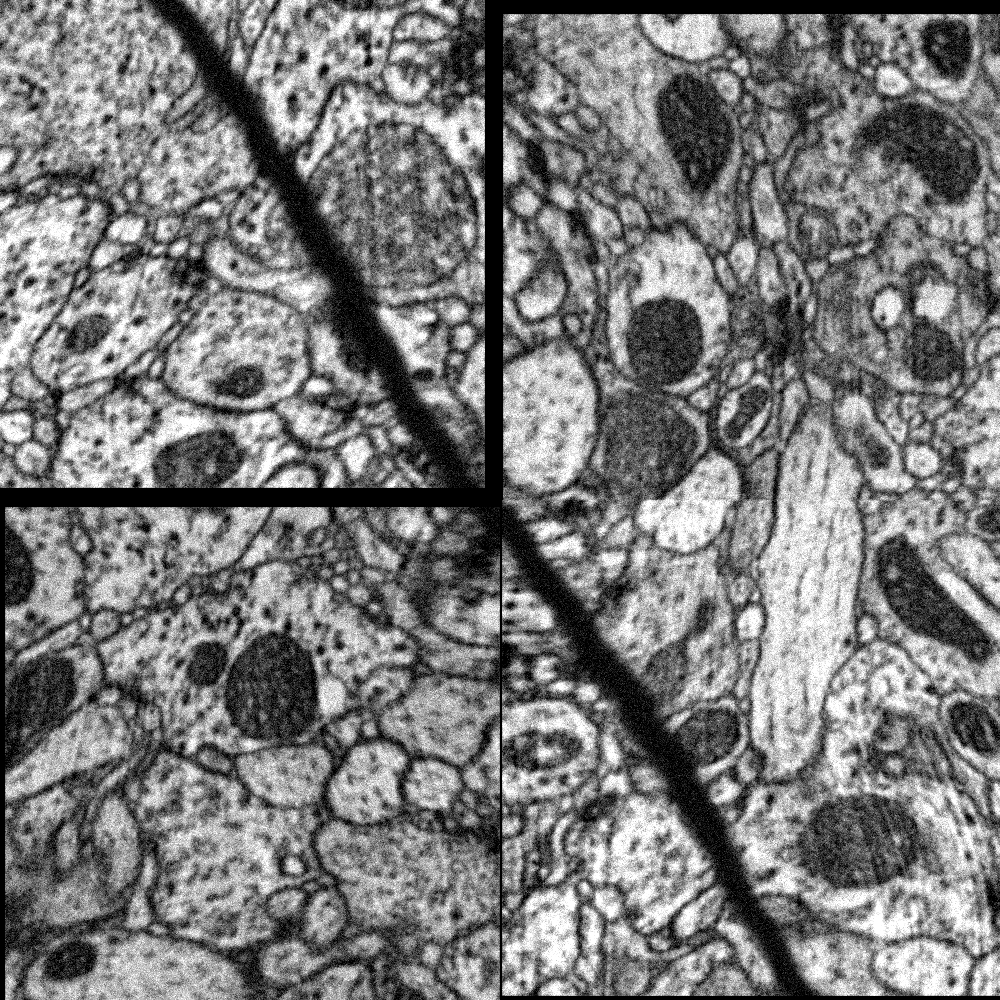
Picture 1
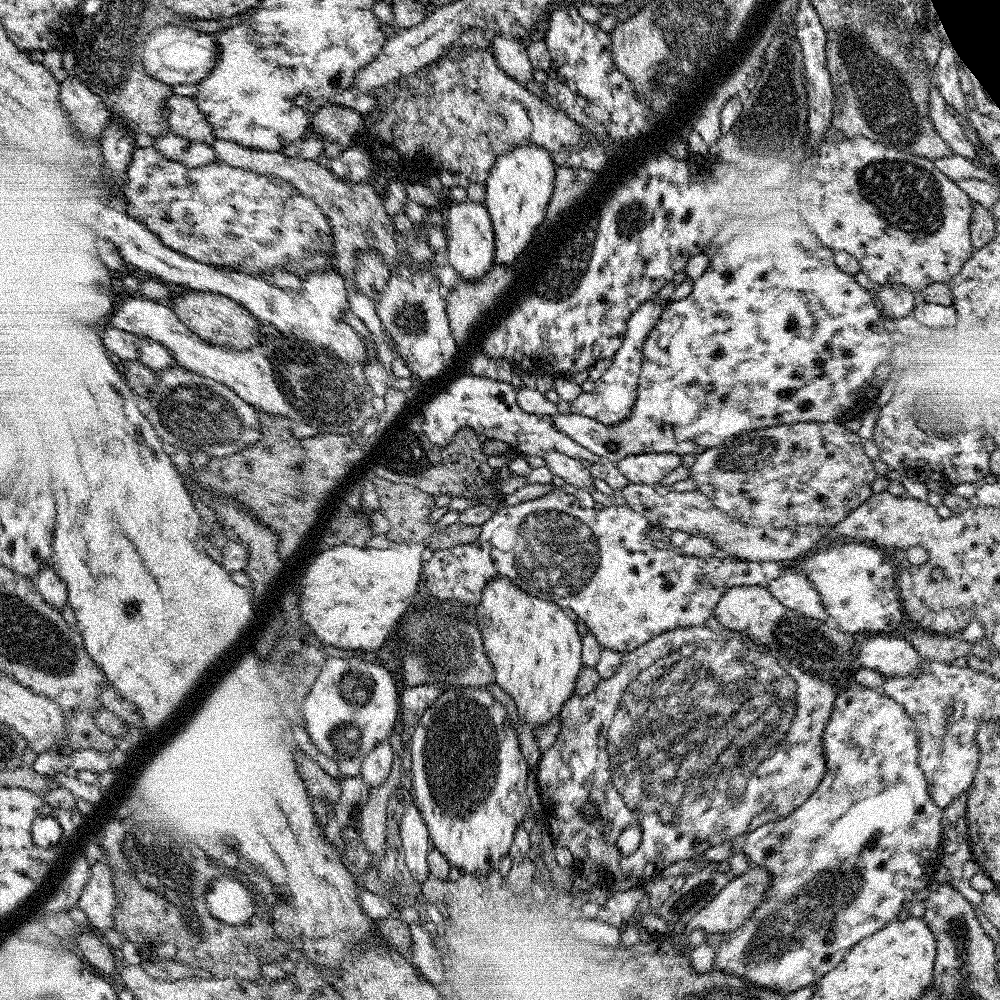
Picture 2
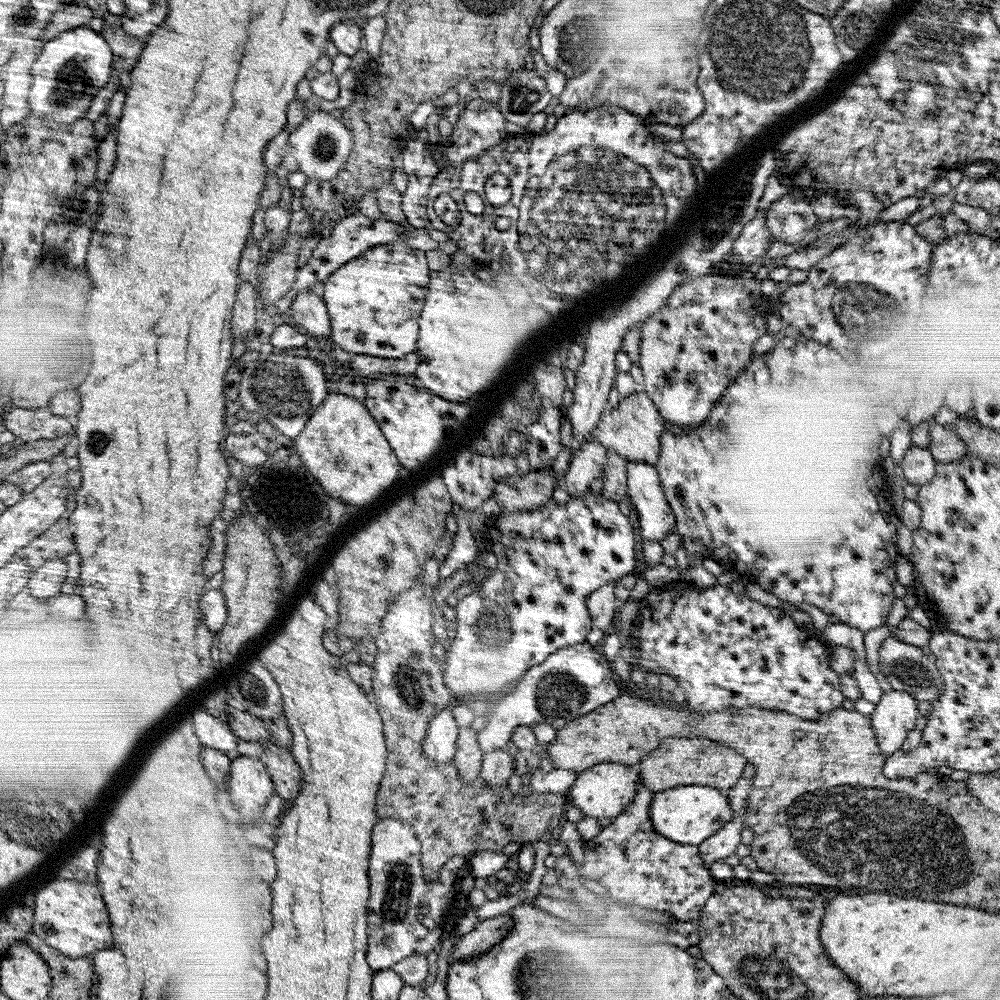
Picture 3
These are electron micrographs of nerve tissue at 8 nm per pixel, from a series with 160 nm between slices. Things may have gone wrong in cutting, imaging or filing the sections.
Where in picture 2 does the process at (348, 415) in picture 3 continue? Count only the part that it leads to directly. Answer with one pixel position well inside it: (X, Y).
(362, 585)

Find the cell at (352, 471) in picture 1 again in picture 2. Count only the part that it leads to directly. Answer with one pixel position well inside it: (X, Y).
(494, 410)

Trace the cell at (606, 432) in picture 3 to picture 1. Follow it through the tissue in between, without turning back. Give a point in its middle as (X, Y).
(322, 429)

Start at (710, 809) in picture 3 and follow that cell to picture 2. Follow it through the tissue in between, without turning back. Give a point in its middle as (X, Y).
(518, 194)

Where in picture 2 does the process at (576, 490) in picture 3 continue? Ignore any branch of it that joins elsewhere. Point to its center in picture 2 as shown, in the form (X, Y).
(689, 511)

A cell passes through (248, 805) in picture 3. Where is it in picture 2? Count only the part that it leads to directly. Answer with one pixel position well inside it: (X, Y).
(322, 389)

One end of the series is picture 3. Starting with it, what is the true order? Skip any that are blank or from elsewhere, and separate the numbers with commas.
3, 2, 1

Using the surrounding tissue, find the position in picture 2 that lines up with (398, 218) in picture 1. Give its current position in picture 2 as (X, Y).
(675, 718)

